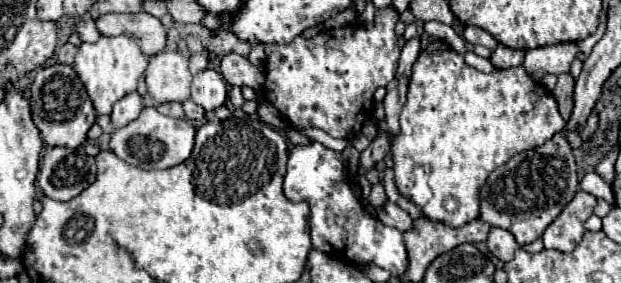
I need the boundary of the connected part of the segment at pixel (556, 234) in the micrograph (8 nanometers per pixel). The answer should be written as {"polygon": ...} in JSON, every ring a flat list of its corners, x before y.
{"polygon":[[578,191,574,199,564,207,564,211,544,231,544,249,556,249,562,253,572,251,584,235,584,221,592,215,594,205,594,195]]}

